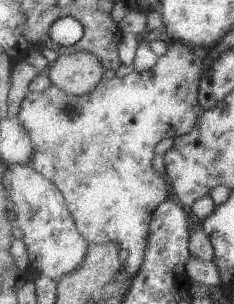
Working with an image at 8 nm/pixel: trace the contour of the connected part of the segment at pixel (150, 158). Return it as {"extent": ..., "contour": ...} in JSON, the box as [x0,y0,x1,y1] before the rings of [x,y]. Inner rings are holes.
{"extent":[17,40,212,278],"contour":[[[176,40],[168,43],[168,49],[159,57],[159,60],[152,68],[151,71],[136,71],[133,70],[129,75],[125,77],[113,77],[112,79],[103,78],[98,86],[87,94],[86,96],[74,96],[64,92],[64,89],[58,88],[54,83],[50,88],[44,90],[44,92],[35,93],[29,91],[28,96],[25,96],[20,104],[20,111],[17,114],[17,119],[22,123],[22,126],[28,130],[33,140],[35,155],[32,156],[30,166],[34,167],[40,174],[46,176],[58,185],[58,188],[63,192],[67,198],[68,206],[71,213],[75,217],[75,223],[79,228],[79,231],[83,233],[84,238],[89,243],[96,243],[99,245],[106,245],[107,243],[118,243],[121,248],[127,250],[127,257],[123,263],[123,272],[130,278],[134,278],[142,268],[144,260],[146,258],[146,248],[148,248],[148,234],[150,232],[152,218],[155,215],[155,210],[164,201],[168,200],[169,182],[166,182],[167,177],[165,174],[160,174],[156,168],[154,168],[154,156],[156,154],[156,146],[159,142],[167,138],[175,138],[184,136],[189,132],[192,132],[198,123],[201,121],[201,116],[205,113],[203,105],[199,101],[199,88],[201,85],[201,78],[204,70],[204,60],[212,52],[211,48],[192,48],[192,44],[182,44],[182,42],[176,42]]]}

